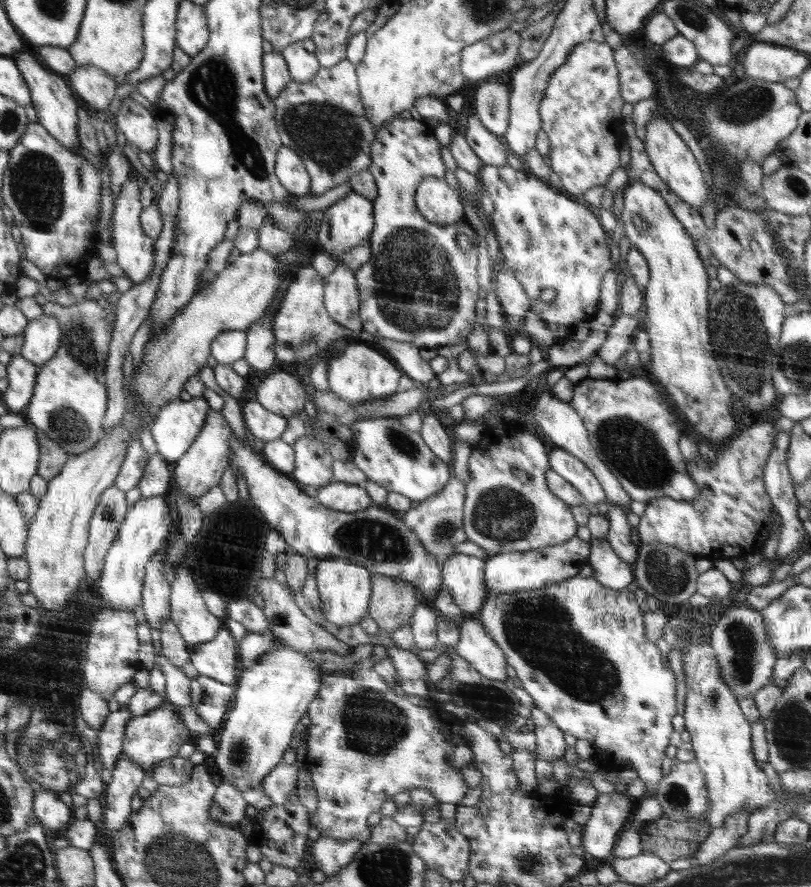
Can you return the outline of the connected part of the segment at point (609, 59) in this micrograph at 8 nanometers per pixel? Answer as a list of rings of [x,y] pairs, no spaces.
[[[585,40],[574,46],[564,61],[551,72],[548,88],[538,106],[542,130],[550,141],[550,154],[546,157],[549,166],[558,174],[563,190],[569,195],[583,194],[590,188],[606,185],[614,170],[620,167],[618,146],[622,139],[622,108],[624,99],[620,96],[619,70],[608,43]]]

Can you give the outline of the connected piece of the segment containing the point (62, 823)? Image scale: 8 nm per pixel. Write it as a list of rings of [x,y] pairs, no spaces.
[[[40,790],[36,792],[33,809],[39,822],[51,828],[54,834],[60,833],[73,820],[72,808],[68,807],[55,791]]]

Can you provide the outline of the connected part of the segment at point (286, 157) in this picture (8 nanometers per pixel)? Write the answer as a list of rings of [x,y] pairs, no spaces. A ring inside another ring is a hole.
[[[282,146],[275,159],[275,175],[280,184],[294,195],[308,195],[311,178],[296,152]]]

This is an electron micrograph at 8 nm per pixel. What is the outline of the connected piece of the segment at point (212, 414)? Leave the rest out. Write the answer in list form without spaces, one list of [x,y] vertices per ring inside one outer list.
[[[210,409],[207,412],[205,423],[186,452],[172,463],[172,488],[169,492],[176,496],[184,495],[187,499],[198,500],[200,495],[205,495],[214,486],[219,486],[224,471],[229,467],[231,457],[230,437],[232,428],[224,418],[221,411]]]

